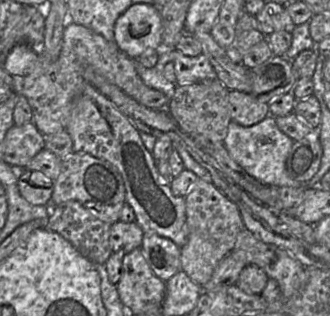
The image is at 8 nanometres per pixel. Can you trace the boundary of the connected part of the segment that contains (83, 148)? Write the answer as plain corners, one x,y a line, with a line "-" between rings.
84,83
75,98
66,131
72,139
74,153
88,153
116,167
125,186
126,203
133,209
135,222
144,233
154,232
172,240
179,248
187,243
189,230
184,197
175,196
169,180
159,174
156,161
144,146
139,131
91,84

